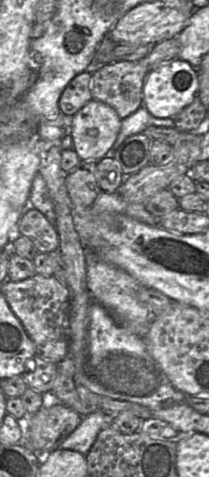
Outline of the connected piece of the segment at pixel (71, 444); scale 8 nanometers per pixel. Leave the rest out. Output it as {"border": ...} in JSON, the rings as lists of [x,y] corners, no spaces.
{"border":[[[95,411],[83,417],[78,427],[61,443],[62,450],[73,450],[86,456],[99,432],[109,423],[102,411]]]}

